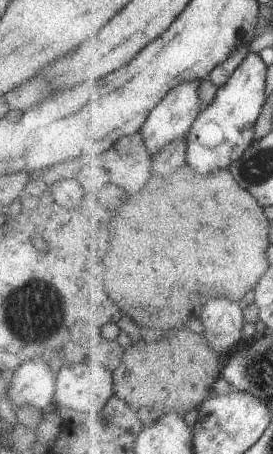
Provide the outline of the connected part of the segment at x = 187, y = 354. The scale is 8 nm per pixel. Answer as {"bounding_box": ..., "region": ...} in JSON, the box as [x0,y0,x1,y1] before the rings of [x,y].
{"bounding_box":[115,329,223,427],"region":[[[186,329],[180,331],[180,335],[176,333],[176,330],[168,332],[168,337],[158,343],[136,345],[130,349],[127,342],[128,353],[124,356],[124,364],[115,371],[117,396],[128,401],[136,413],[144,417],[146,427],[174,411],[184,416],[192,411],[192,405],[200,405],[204,399],[212,398],[214,383],[223,373],[223,355],[212,349],[206,335]]]}

